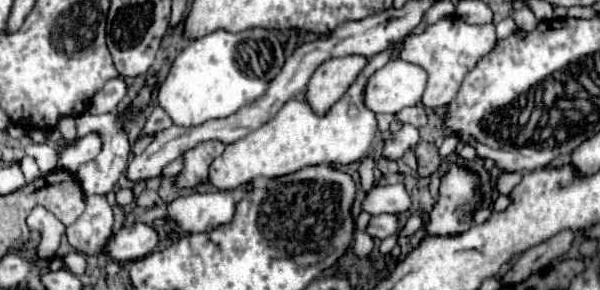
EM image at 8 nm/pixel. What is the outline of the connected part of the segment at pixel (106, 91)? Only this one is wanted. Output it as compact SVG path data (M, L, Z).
M123 77L109 81L89 103L87 111L91 115L103 115L103 113L115 113L119 101L127 95L127 83Z

